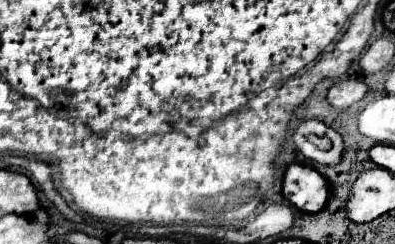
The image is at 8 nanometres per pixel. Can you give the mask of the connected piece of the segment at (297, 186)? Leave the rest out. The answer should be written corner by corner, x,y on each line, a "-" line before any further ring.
290,163
282,177
282,195
298,209
316,213
328,199
328,183
312,167

